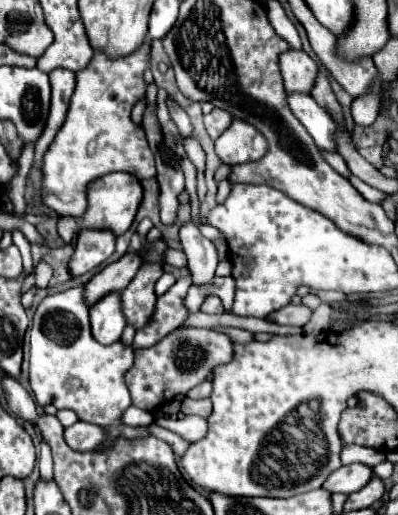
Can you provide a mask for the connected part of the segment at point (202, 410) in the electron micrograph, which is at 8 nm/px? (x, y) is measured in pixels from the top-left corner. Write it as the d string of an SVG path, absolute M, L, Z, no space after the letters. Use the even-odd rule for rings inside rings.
M185 399L181 405L181 413L185 415L201 415L201 417L209 417L211 415L211 399L201 399L201 401L191 401Z

